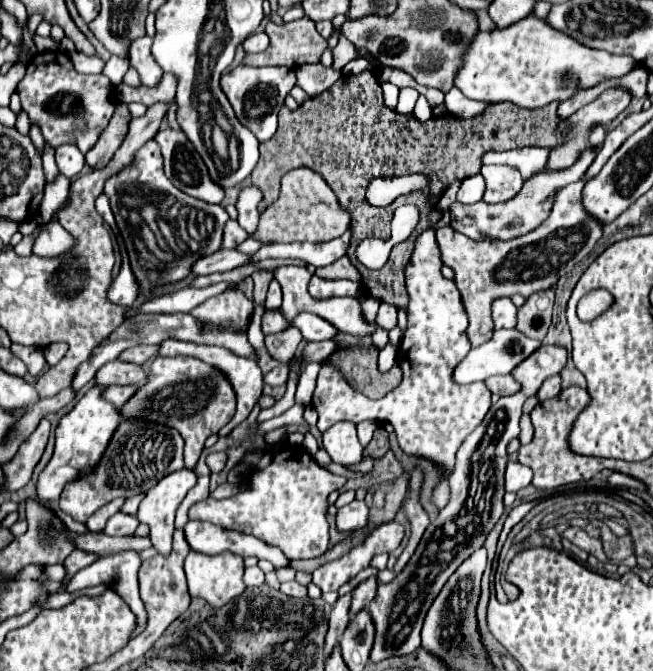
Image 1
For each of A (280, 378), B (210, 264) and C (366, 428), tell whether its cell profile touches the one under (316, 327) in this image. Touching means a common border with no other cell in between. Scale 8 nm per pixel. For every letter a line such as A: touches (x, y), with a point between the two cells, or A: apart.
A: apart
B: apart
C: apart

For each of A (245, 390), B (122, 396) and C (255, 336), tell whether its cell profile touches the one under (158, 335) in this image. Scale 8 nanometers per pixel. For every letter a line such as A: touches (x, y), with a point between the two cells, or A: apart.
A: touches (210, 345)
B: apart
C: touches (248, 340)

